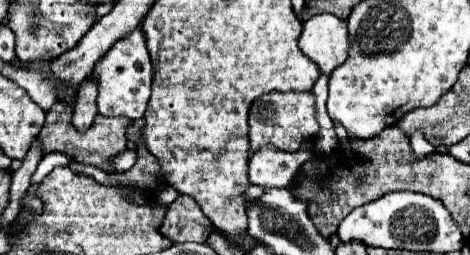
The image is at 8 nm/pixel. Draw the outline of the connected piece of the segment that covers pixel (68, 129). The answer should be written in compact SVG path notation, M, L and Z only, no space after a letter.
M57 102L49 112L47 112L47 122L39 134L41 142L43 142L43 150L47 152L63 152L69 154L71 158L77 158L77 162L85 162L85 164L93 164L97 168L103 168L107 172L113 172L111 166L111 158L117 156L119 152L123 152L127 146L125 140L125 128L131 122L129 118L107 118L107 116L99 116L95 118L93 126L87 132L79 132L75 130L75 126L71 124L71 112L69 108L65 108L61 102Z

